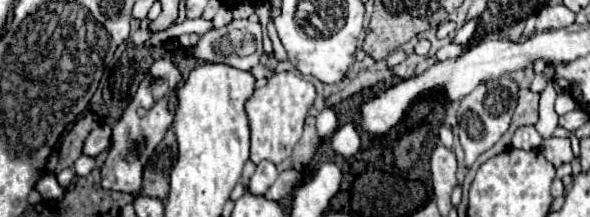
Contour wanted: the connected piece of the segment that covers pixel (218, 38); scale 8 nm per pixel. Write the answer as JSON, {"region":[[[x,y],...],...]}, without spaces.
{"region":[[[233,19],[231,25],[213,29],[209,35],[201,37],[199,49],[195,51],[195,57],[203,63],[225,63],[241,71],[255,67],[259,55],[261,25],[251,19]]]}

